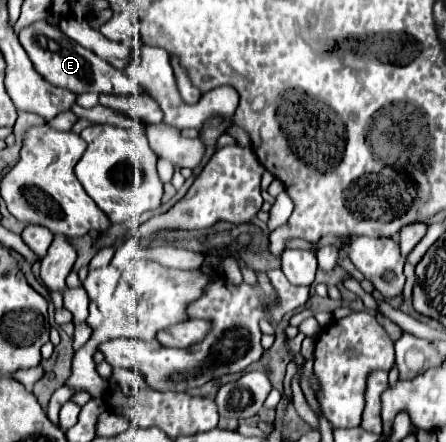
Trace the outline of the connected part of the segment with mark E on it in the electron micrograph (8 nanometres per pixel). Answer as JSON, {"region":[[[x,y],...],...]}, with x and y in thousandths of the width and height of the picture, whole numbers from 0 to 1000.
{"region":[[[76,48],[72,57],[45,66],[40,88],[49,97],[49,106],[58,111],[67,138],[76,143],[76,156],[85,156],[85,165],[112,183],[126,197],[143,197],[166,206],[170,215],[188,210],[188,206],[215,206],[215,210],[256,210],[256,215],[274,215],[274,210],[318,210],[318,197],[309,188],[300,188],[278,161],[251,152],[242,138],[220,133],[215,120],[206,120],[202,111],[157,93],[130,61],[112,57],[108,48]]]}

